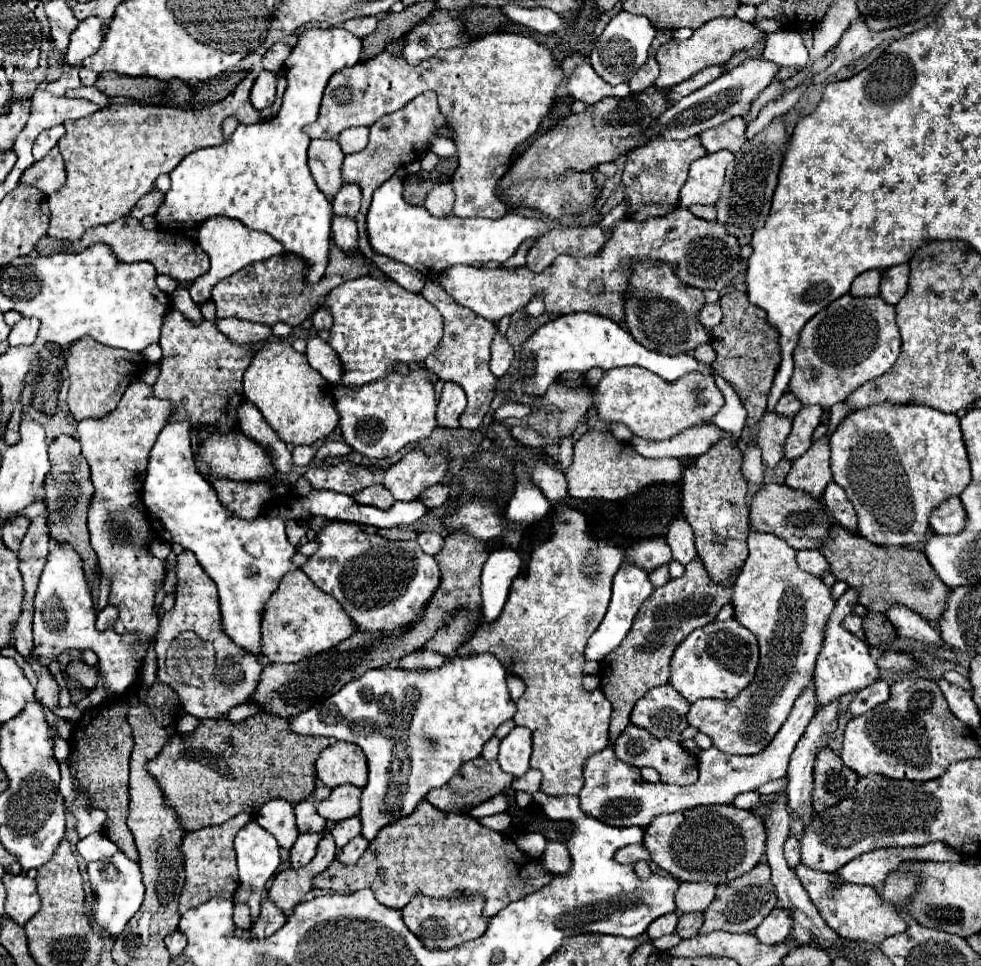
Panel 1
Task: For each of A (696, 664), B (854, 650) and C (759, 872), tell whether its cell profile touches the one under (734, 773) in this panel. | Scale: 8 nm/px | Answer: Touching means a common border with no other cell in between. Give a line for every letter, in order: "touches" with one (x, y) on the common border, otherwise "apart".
A: apart
B: touches (815, 692)
C: apart

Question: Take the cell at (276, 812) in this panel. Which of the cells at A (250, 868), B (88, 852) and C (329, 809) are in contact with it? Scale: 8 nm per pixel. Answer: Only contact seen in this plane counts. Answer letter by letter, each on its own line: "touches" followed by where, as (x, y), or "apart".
A: touches (267, 831)
B: apart
C: apart

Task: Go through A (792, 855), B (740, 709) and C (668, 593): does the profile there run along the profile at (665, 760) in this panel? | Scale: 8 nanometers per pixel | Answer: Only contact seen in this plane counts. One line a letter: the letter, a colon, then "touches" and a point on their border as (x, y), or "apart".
A: apart
B: apart
C: touches (619, 734)

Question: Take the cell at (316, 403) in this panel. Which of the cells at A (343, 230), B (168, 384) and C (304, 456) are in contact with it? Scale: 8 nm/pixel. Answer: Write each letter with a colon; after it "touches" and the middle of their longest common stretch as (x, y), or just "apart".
A: apart
B: touches (243, 375)
C: touches (303, 444)

